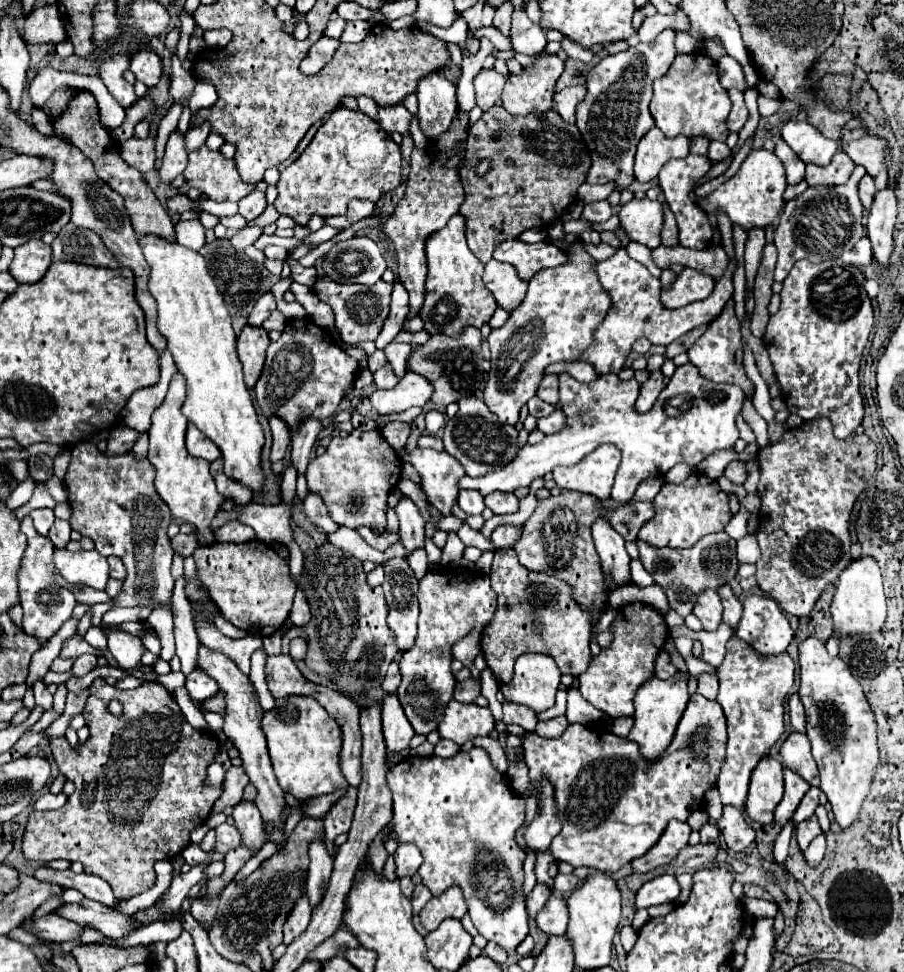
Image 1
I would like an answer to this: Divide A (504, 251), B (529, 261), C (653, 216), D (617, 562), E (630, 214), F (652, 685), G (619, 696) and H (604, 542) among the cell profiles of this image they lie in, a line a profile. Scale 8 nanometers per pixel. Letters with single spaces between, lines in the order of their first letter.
A B
C E
D H
F
G

